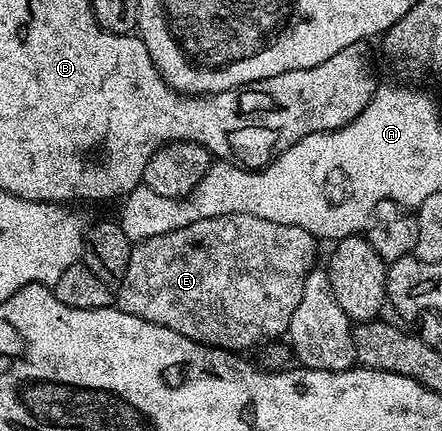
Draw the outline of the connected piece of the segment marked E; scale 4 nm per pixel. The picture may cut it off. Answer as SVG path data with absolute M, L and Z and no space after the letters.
M226 214L205 220L196 220L190 226L170 230L170 234L158 234L149 240L141 240L130 254L130 262L126 266L126 274L120 280L114 292L114 304L126 314L134 314L134 318L142 318L146 322L154 322L158 326L166 326L166 330L174 330L174 334L182 334L196 344L209 344L212 348L224 348L228 352L243 353L243 348L252 348L259 340L273 341L285 335L290 326L290 318L294 318L294 310L302 299L302 286L308 273L312 271L316 260L317 237L307 232L302 226L290 226L282 222L270 222L266 218L258 218L254 214Z

